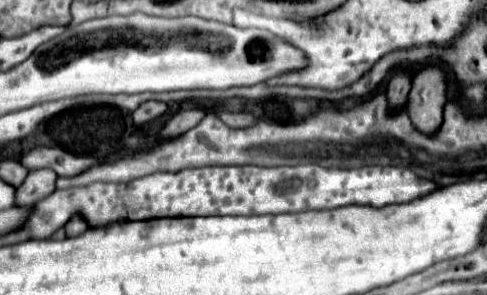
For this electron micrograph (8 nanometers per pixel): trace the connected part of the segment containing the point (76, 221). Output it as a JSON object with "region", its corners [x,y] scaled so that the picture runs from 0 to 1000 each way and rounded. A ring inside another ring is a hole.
{"region":[[[154,725],[138,759],[133,759],[133,780],[138,780],[138,800],[158,800],[158,793],[170,793],[179,780],[179,753],[170,732]]]}

